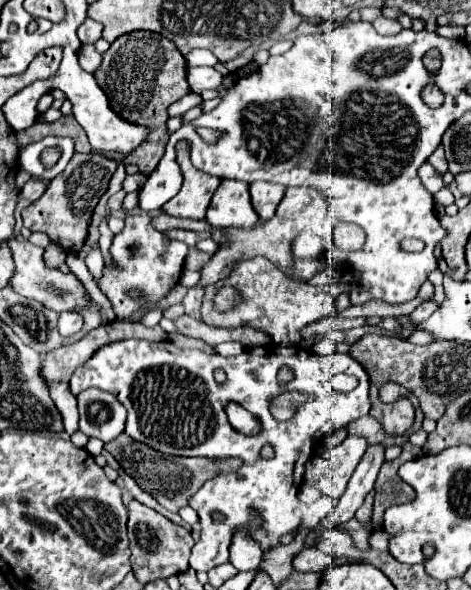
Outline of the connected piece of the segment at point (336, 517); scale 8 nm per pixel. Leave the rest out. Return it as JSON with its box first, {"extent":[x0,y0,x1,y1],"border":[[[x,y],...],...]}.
{"extent":[319,443,385,531],"border":[[[381,443],[367,447],[367,451],[361,457],[359,465],[355,467],[355,473],[349,479],[347,491],[339,499],[335,511],[319,523],[321,525],[321,531],[333,529],[333,527],[337,527],[337,525],[347,523],[349,519],[353,519],[353,515],[355,515],[357,507],[361,507],[365,495],[373,489],[373,483],[377,479],[377,473],[379,473],[383,461],[385,461],[383,453],[385,453],[385,447]]]}

